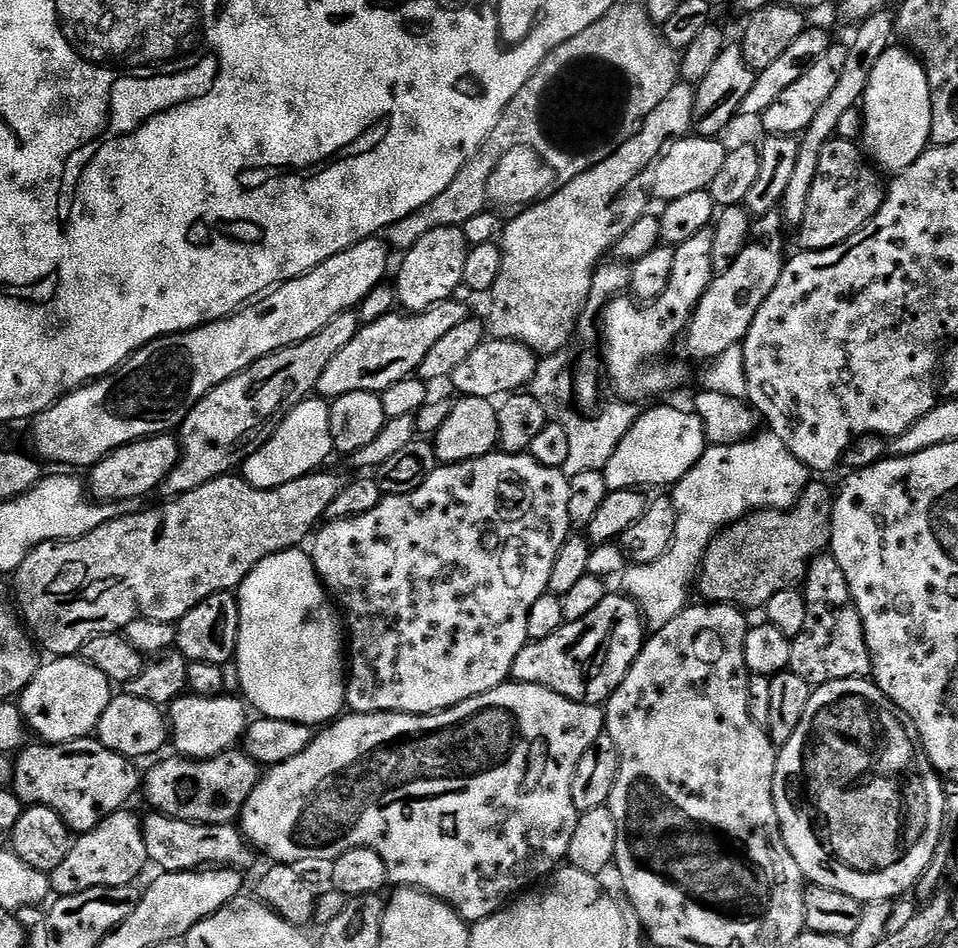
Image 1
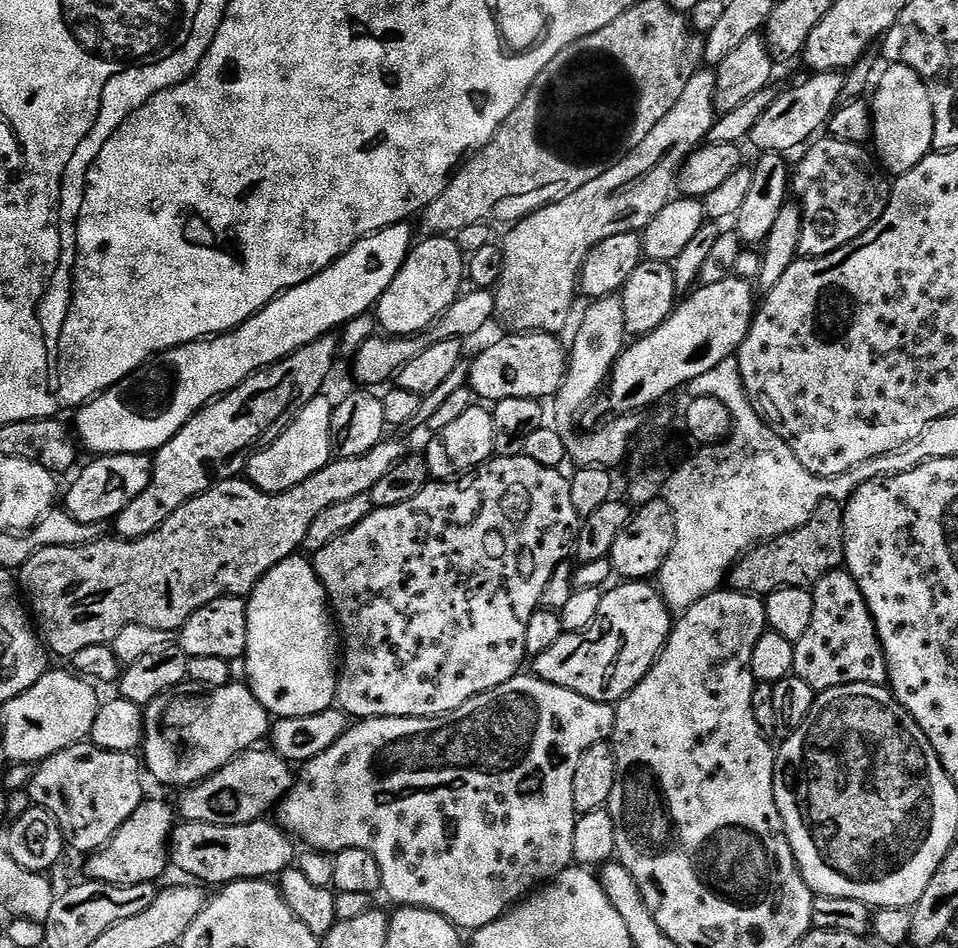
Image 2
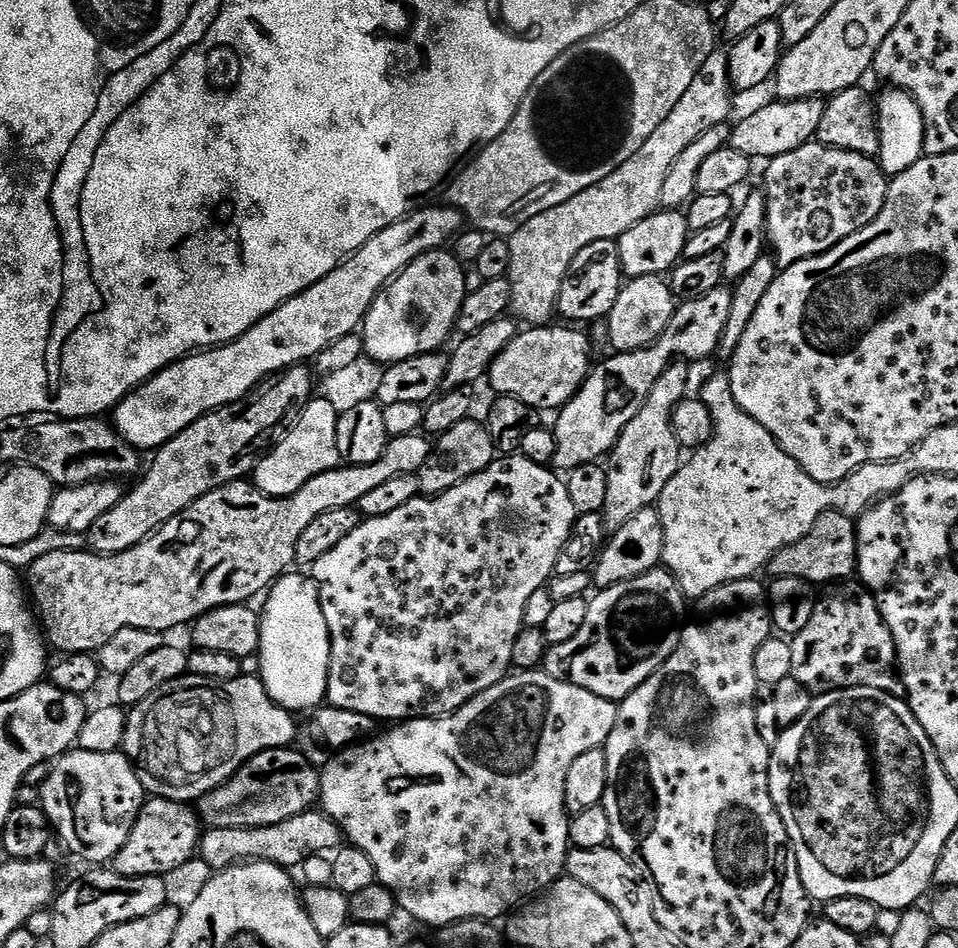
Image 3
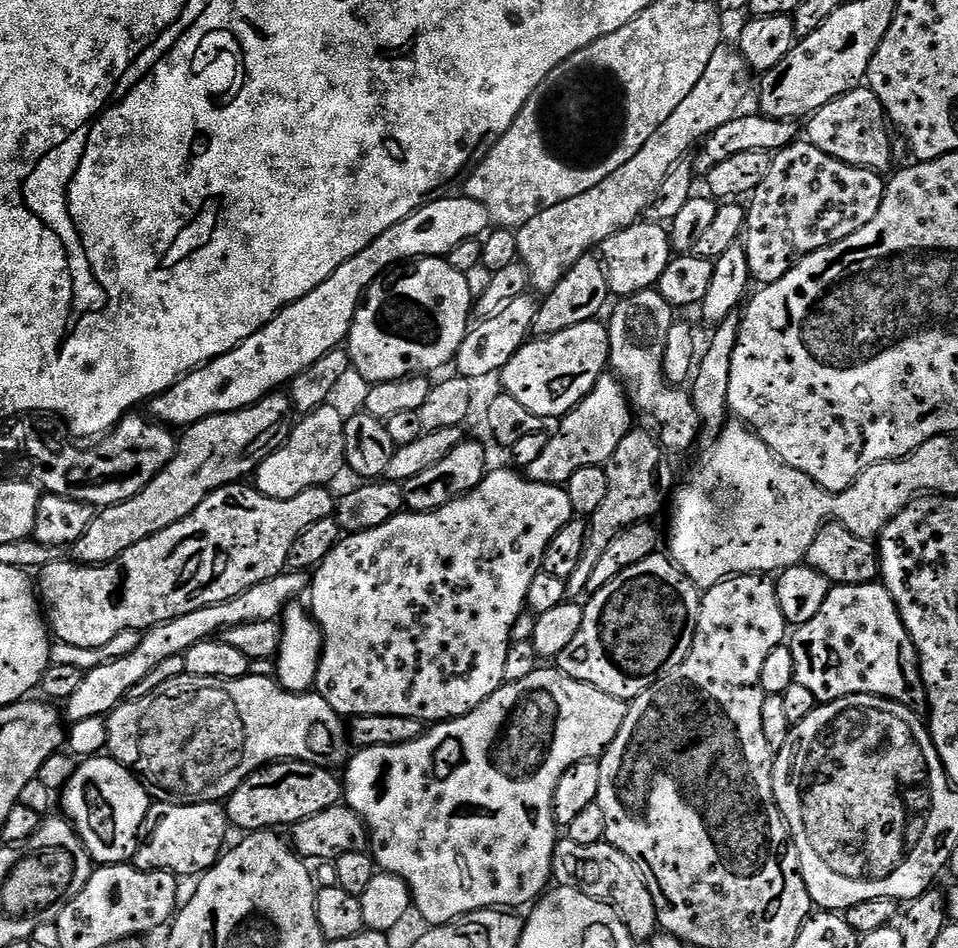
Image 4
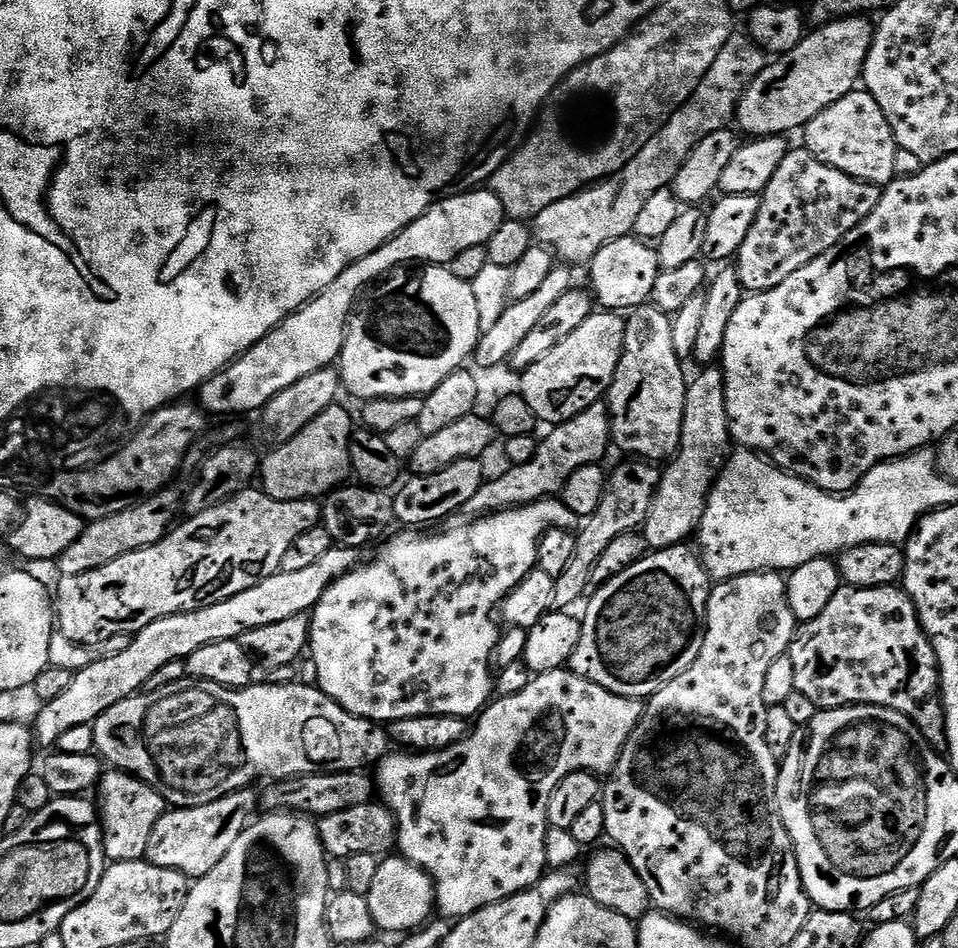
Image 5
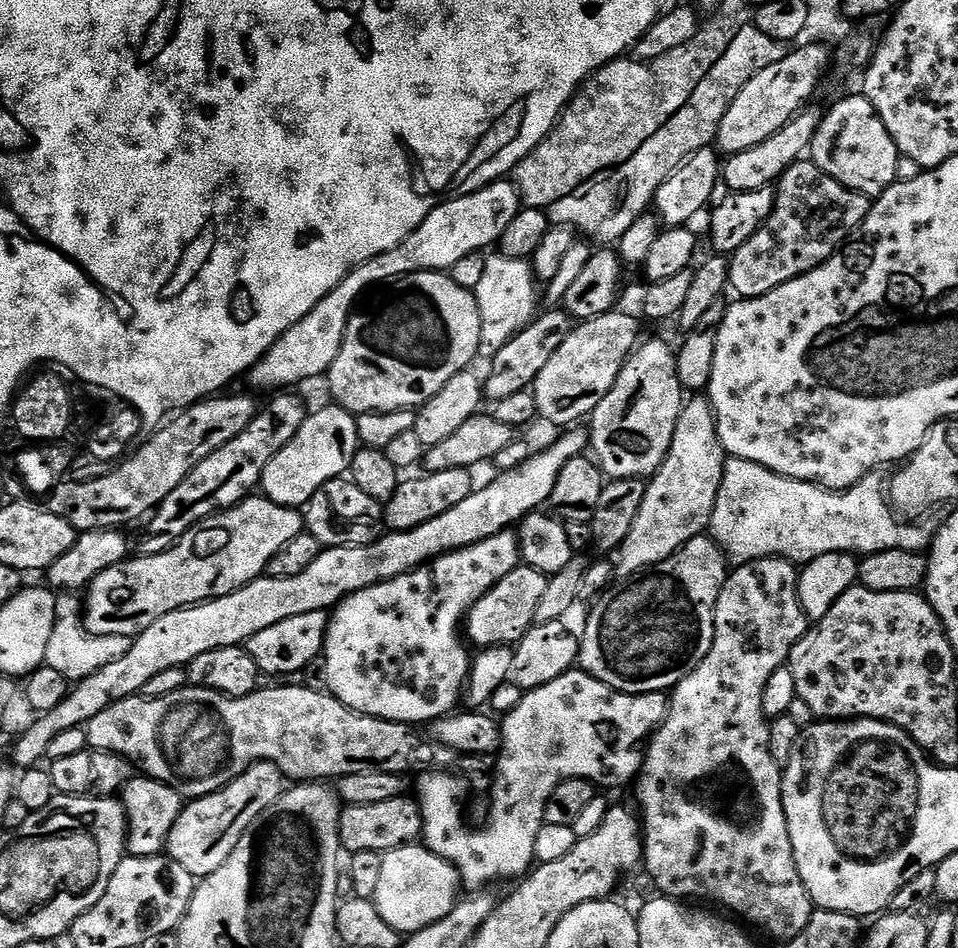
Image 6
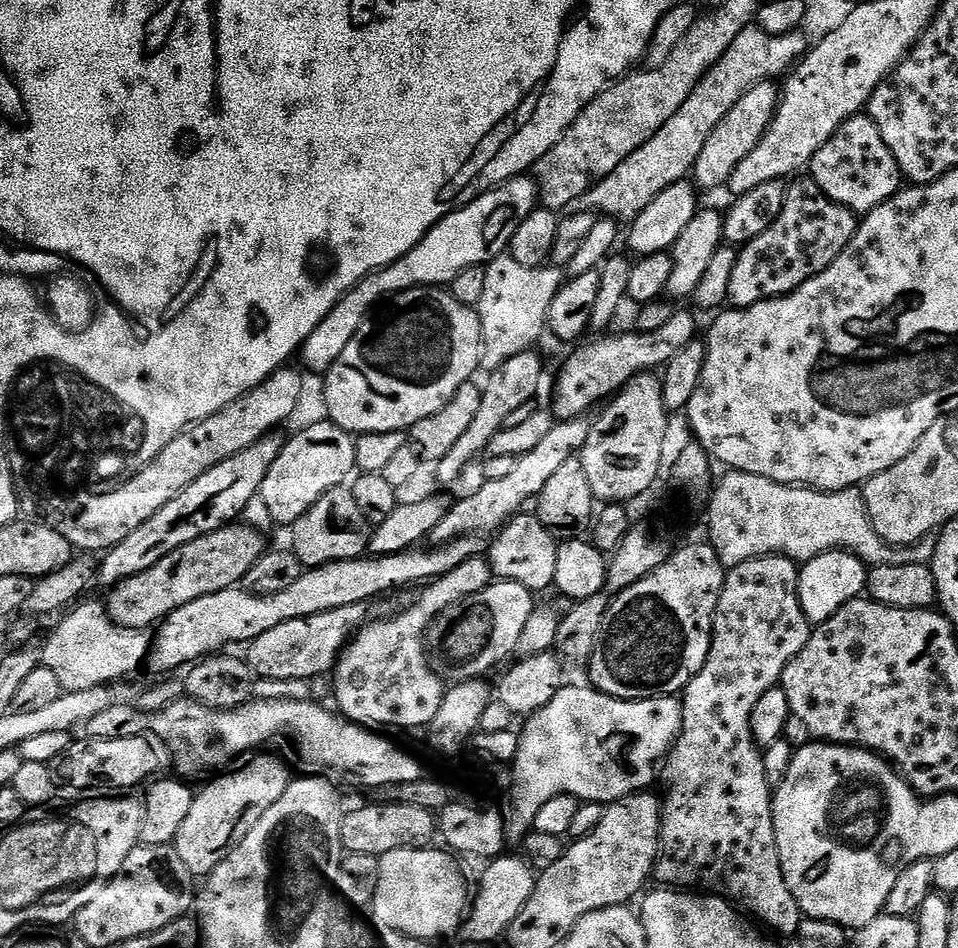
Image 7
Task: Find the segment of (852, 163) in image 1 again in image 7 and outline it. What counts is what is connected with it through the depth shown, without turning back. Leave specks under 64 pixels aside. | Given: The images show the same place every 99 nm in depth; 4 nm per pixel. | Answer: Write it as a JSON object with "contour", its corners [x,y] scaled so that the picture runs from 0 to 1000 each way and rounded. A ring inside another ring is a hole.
{"contour":[[[839,188],[828,189],[822,195],[816,226],[812,226],[808,238],[771,263],[760,307],[760,316],[767,324],[781,325],[806,312],[828,308],[870,278],[891,251],[895,225],[867,211],[852,190],[835,189]]]}

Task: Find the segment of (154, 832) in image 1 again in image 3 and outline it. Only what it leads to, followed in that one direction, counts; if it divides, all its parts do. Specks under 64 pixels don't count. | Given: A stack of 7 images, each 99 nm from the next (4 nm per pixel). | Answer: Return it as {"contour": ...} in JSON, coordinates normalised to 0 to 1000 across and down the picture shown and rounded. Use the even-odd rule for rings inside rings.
{"contour":[[[323,854],[307,863],[299,863],[299,867],[286,867],[286,871],[217,873],[209,883],[207,903],[208,906],[213,906],[214,914],[220,918],[233,918],[241,916],[243,911],[265,907],[309,918],[312,911],[317,911],[337,899],[350,900],[359,889],[359,879],[337,854]]]}

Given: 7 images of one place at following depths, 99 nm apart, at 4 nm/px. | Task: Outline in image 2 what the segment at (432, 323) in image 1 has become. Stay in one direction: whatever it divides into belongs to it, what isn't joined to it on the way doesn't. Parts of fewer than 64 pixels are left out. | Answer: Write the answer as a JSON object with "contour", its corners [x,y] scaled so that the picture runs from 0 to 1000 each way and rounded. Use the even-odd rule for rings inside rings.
{"contour":[[[501,306],[497,310],[486,313],[477,312],[476,316],[461,330],[447,347],[445,353],[439,352],[429,357],[414,357],[404,352],[390,353],[372,370],[370,383],[372,383],[372,401],[376,407],[392,407],[388,405],[404,406],[441,369],[445,369],[448,363],[461,361],[462,359],[487,360],[487,354],[497,354],[510,341],[515,341],[518,332],[518,313],[513,307]]]}

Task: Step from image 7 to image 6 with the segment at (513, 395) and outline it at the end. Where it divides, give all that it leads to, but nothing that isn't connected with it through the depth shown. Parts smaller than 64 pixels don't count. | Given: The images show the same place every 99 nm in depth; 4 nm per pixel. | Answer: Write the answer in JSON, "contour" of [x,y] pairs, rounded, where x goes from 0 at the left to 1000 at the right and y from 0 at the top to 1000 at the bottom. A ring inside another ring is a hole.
{"contour":[[[572,327],[576,329],[565,328],[555,341],[542,350],[511,382],[514,388],[505,401],[505,416],[510,423],[517,424],[528,420],[531,416],[541,416],[541,411],[552,411],[566,386],[578,378],[578,369],[587,365],[587,361],[594,354],[599,345],[599,339],[592,329],[588,327]]]}

